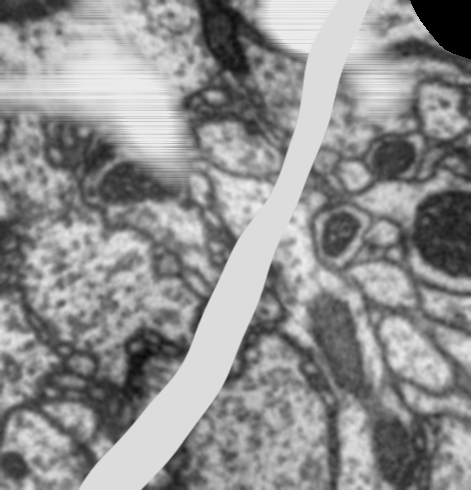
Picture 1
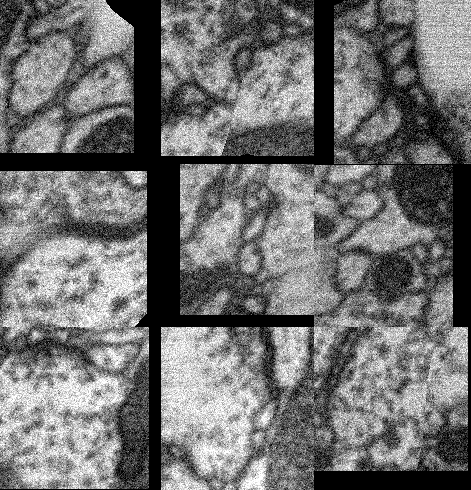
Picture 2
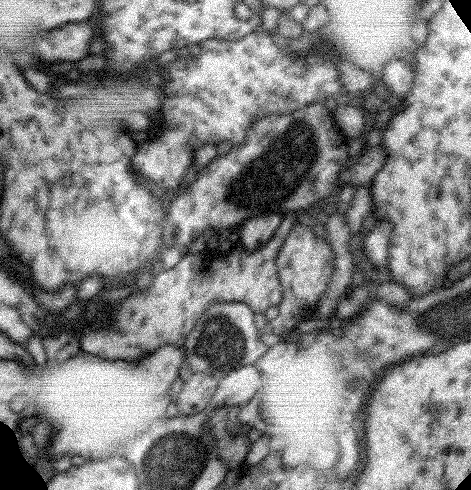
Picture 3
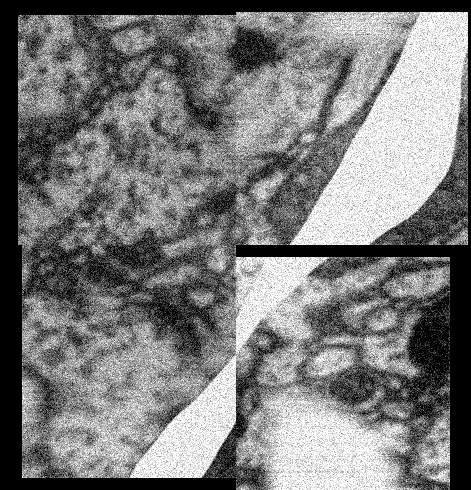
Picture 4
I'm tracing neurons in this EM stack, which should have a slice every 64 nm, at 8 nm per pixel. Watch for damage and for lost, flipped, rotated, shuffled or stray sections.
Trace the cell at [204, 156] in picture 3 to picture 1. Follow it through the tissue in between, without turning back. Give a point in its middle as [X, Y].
[167, 263]

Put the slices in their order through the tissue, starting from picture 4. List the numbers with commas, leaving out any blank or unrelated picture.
4, 2, 1, 3

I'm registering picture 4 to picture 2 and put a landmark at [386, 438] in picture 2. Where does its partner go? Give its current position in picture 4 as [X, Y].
[91, 204]

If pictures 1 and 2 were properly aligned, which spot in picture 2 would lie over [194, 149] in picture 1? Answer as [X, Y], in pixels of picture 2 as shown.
[254, 298]

